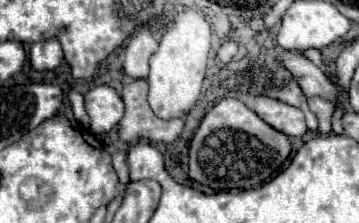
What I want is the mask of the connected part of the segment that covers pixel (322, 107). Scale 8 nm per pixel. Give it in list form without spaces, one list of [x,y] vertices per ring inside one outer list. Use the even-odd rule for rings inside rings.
[[[310,97],[308,99],[308,105],[310,105],[310,111],[316,113],[318,121],[320,121],[320,135],[328,135],[330,133],[330,121],[332,121],[332,115],[334,115],[334,109],[336,109],[336,103],[334,101],[328,101],[328,99],[322,99],[322,97]]]

